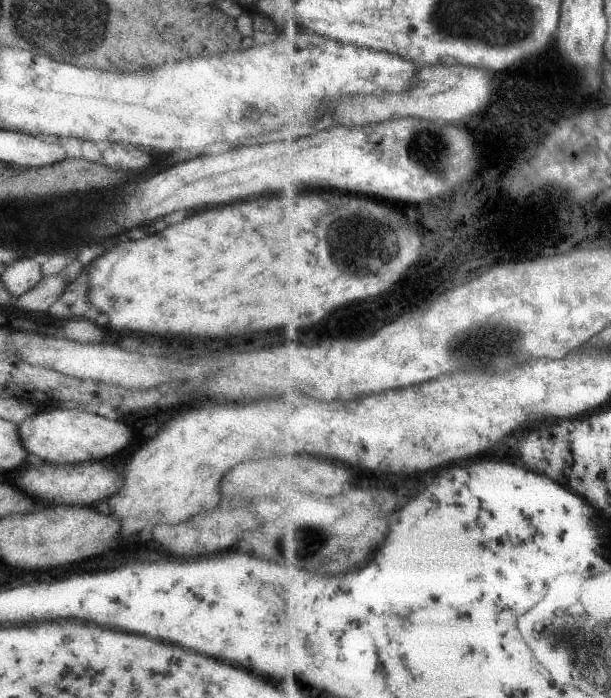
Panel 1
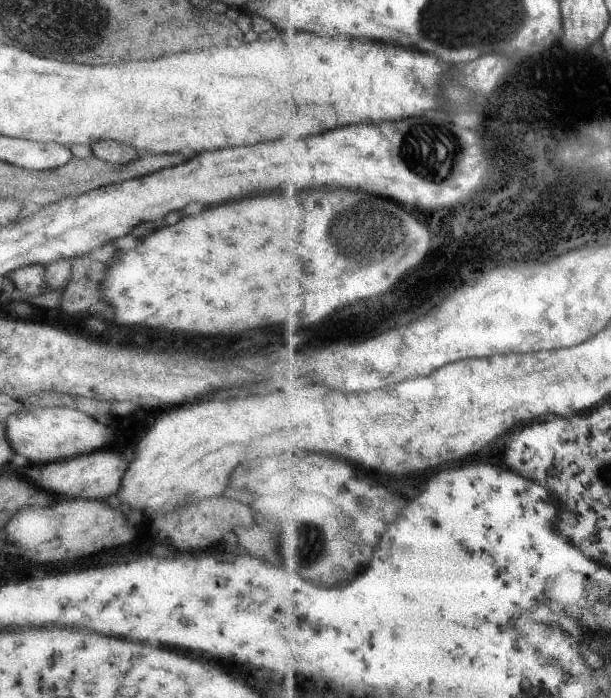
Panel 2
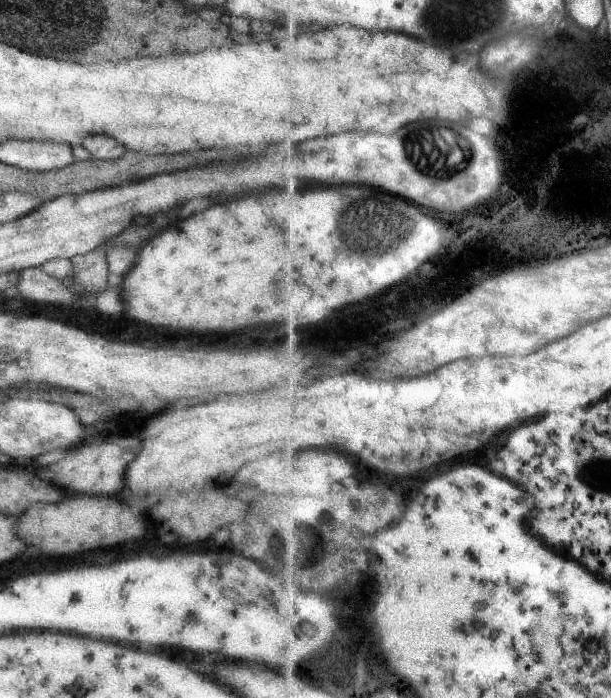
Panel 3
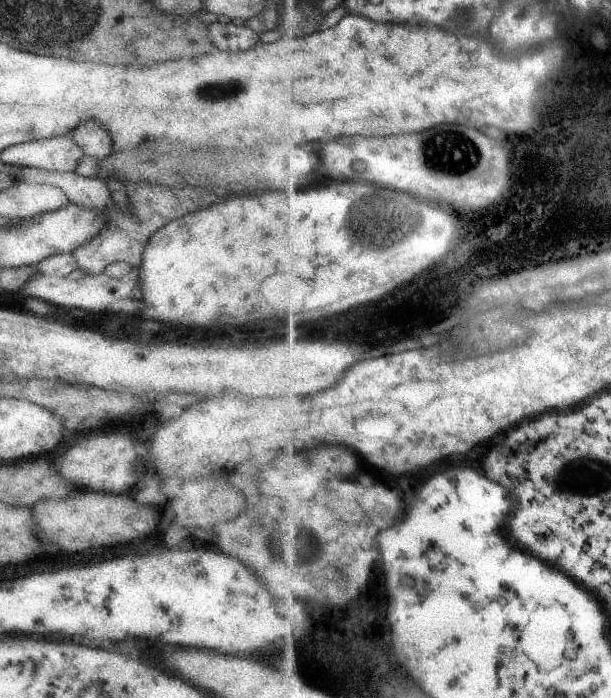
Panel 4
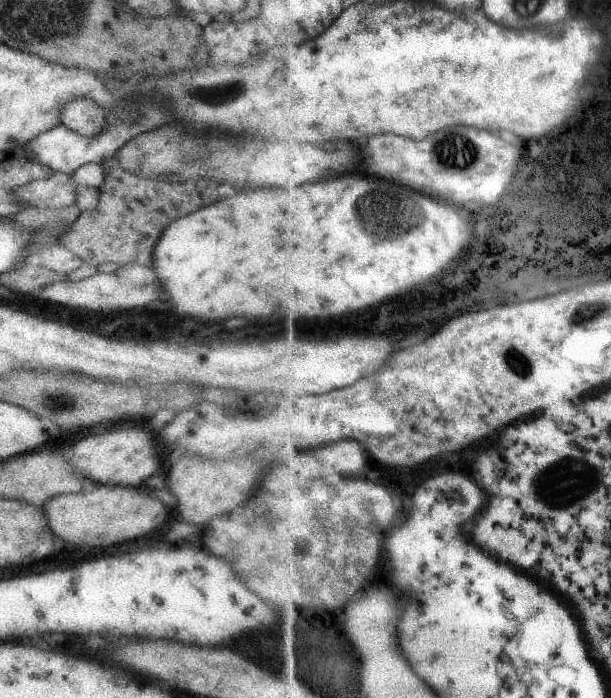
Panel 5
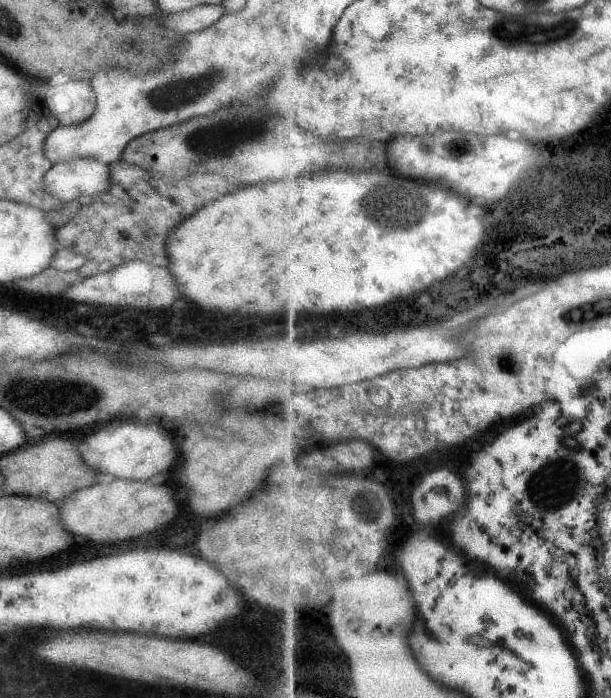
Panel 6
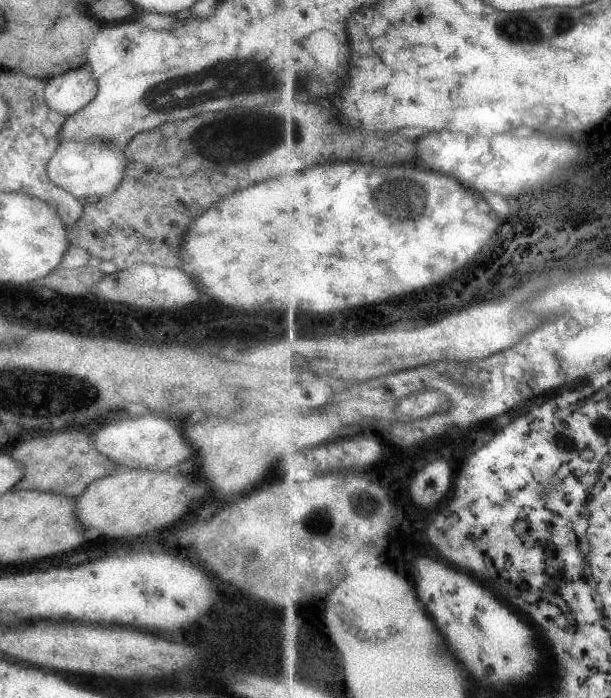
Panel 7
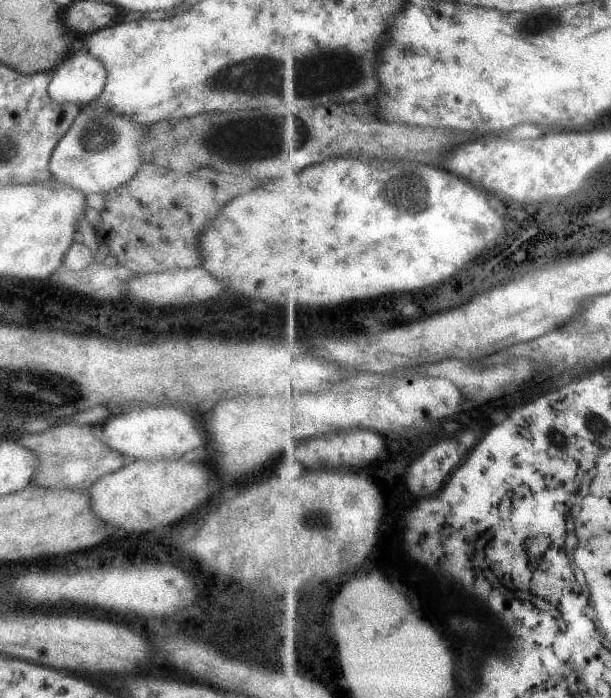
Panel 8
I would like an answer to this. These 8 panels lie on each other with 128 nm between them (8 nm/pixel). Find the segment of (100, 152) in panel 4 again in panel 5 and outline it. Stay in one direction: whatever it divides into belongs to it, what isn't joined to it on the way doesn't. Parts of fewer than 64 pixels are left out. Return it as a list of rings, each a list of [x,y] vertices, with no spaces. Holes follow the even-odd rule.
[[[85,97],[64,103],[60,110],[60,122],[85,138],[97,136],[106,127],[104,108]]]

